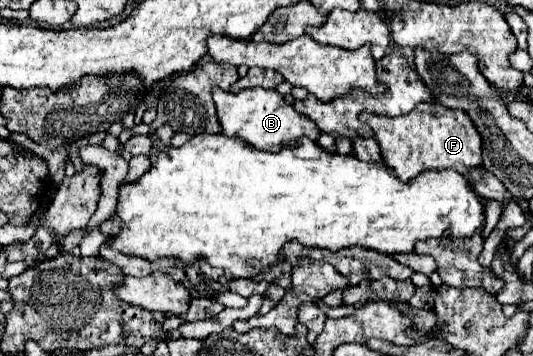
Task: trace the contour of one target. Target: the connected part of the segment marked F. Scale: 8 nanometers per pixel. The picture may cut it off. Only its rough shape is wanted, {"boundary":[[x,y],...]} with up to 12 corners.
{"boundary":[[418,103],[400,117],[362,113],[400,179],[482,165],[468,115]]}

